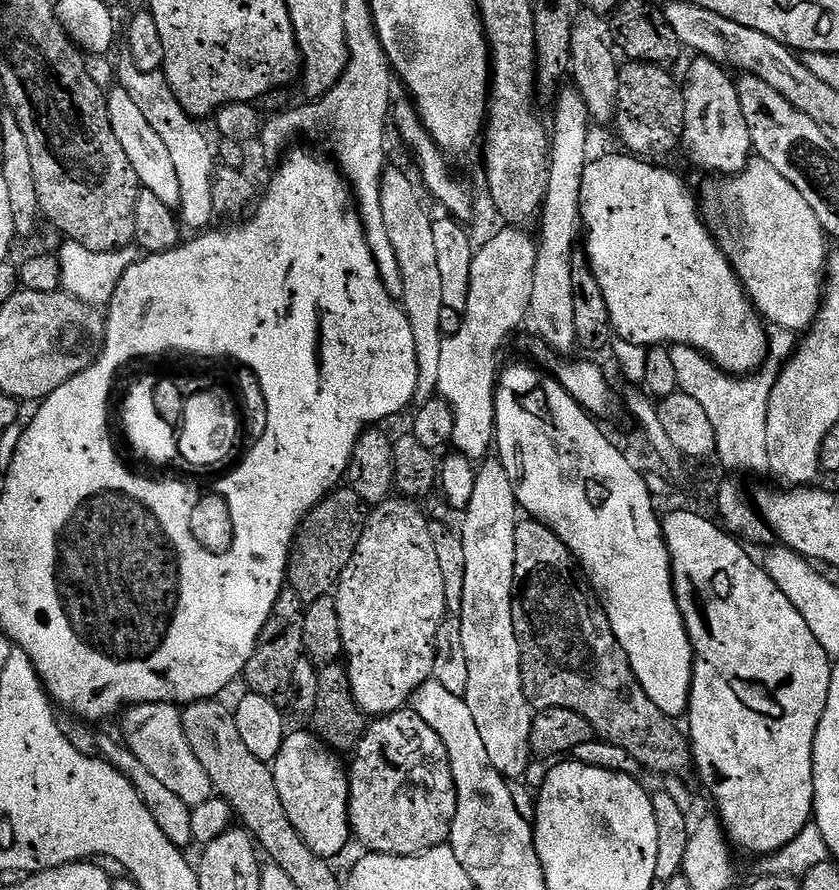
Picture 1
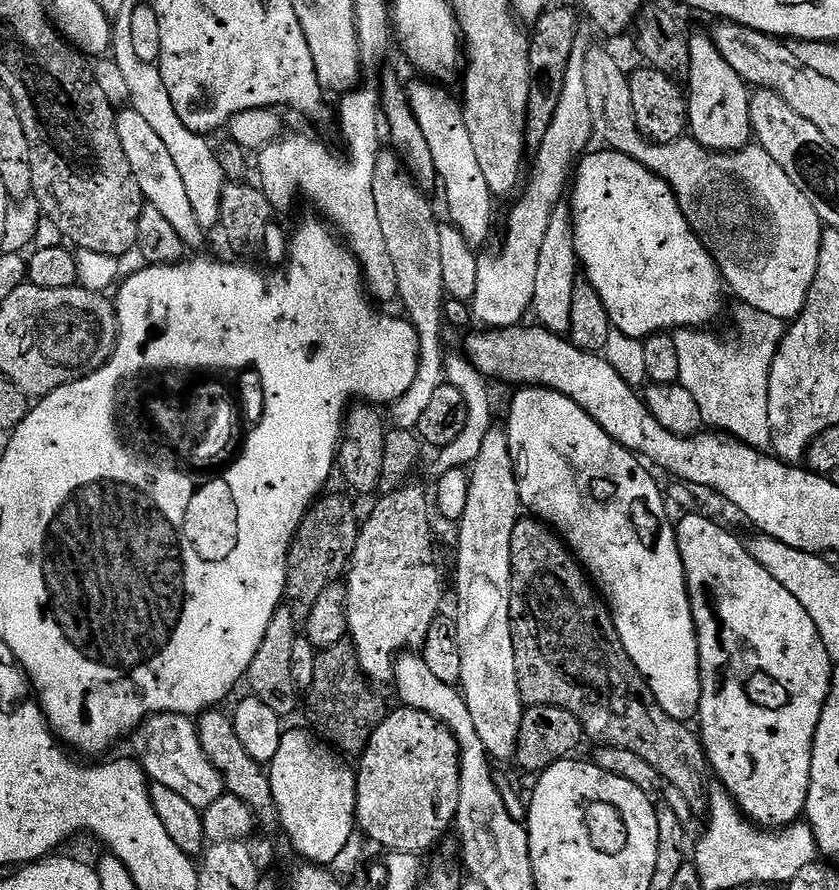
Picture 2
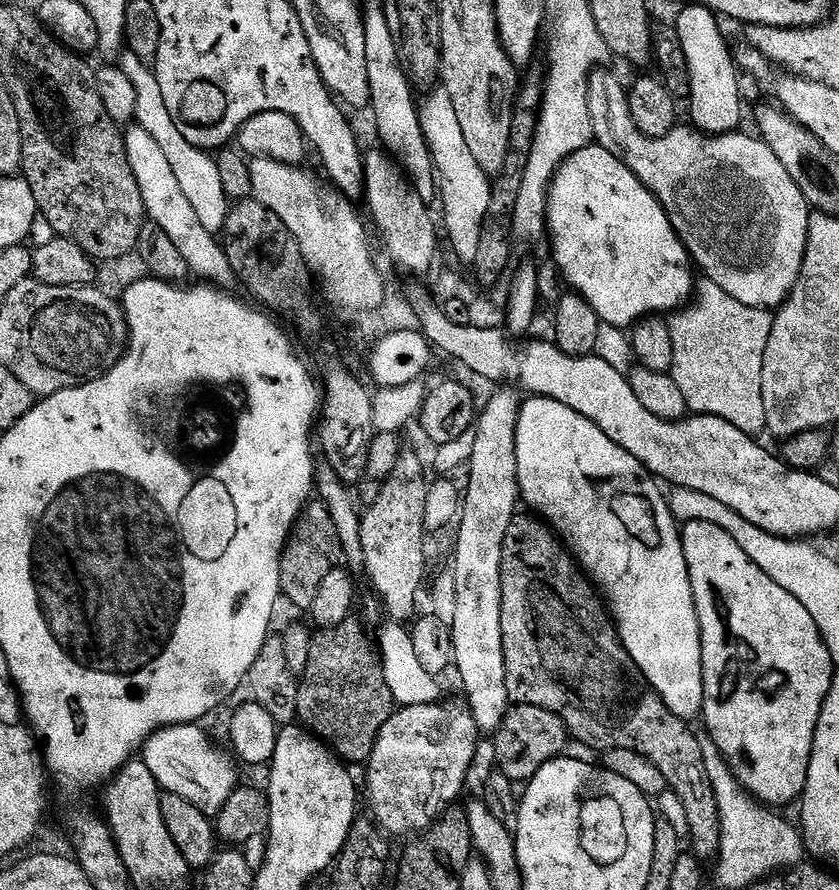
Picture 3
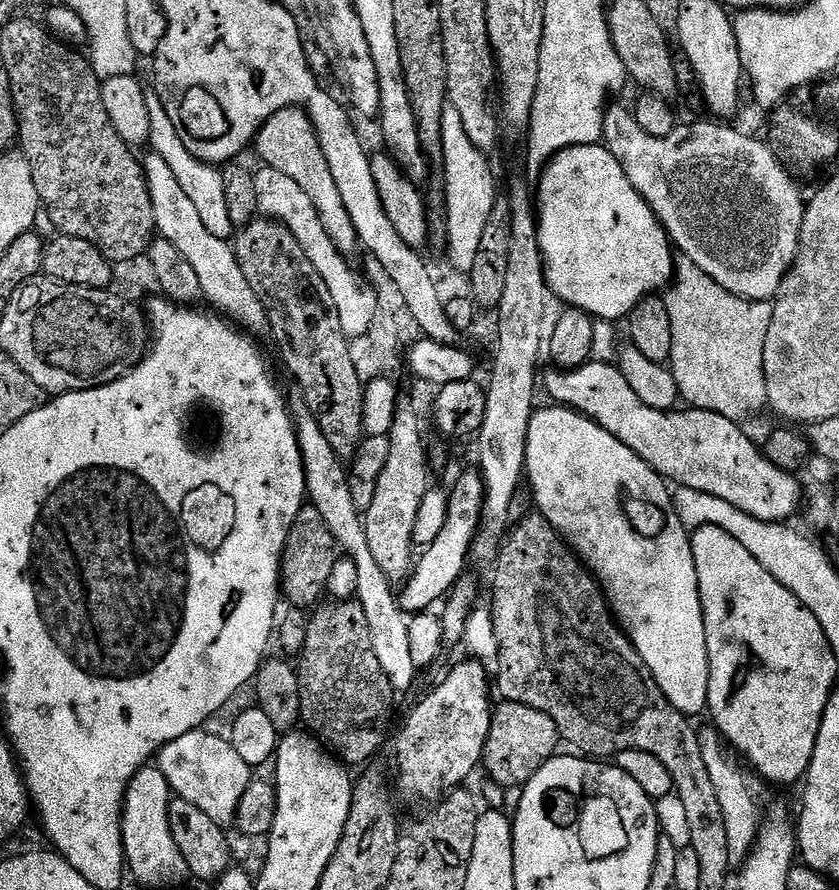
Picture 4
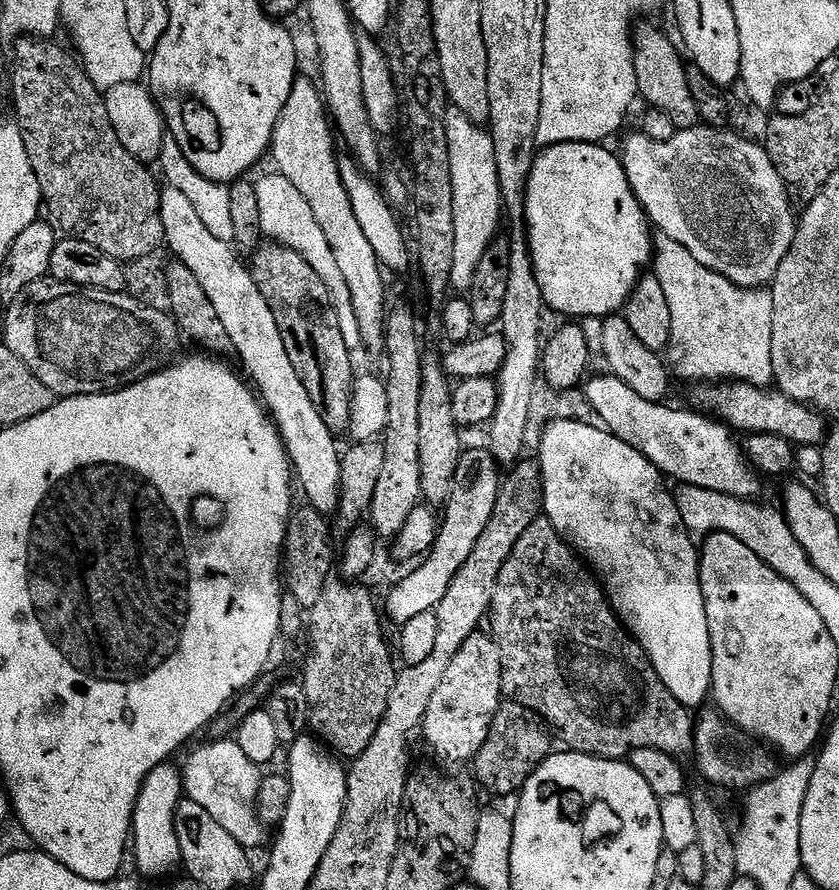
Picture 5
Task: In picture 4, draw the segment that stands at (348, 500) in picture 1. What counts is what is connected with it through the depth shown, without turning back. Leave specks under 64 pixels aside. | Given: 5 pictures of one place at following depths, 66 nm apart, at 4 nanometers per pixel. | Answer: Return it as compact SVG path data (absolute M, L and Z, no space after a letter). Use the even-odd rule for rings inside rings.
M311 506L301 508L298 518L294 518L294 526L290 526L290 534L286 538L286 546L280 559L280 587L283 599L288 599L287 603L294 608L315 609L328 591L330 574L337 559L338 545L322 514L318 514L318 510Z

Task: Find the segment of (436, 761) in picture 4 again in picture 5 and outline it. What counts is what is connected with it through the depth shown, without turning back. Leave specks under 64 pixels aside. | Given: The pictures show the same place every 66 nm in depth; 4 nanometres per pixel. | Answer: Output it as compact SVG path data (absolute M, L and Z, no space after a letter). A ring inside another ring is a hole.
M478 630L466 638L462 650L454 654L454 662L450 662L438 690L434 690L434 698L430 698L430 706L426 706L422 737L429 750L448 764L475 761L501 703L499 647L491 635L483 636L483 631Z

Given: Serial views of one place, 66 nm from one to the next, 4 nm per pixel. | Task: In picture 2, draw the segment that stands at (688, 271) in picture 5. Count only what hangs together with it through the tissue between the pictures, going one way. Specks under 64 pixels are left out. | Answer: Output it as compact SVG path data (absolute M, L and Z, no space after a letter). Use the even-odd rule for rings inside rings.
M737 305L734 314L734 332L718 336L707 329L680 328L672 335L678 355L679 385L690 391L698 402L701 421L711 429L761 450L771 445L769 420L769 371L786 331L785 321L774 318L748 305Z

